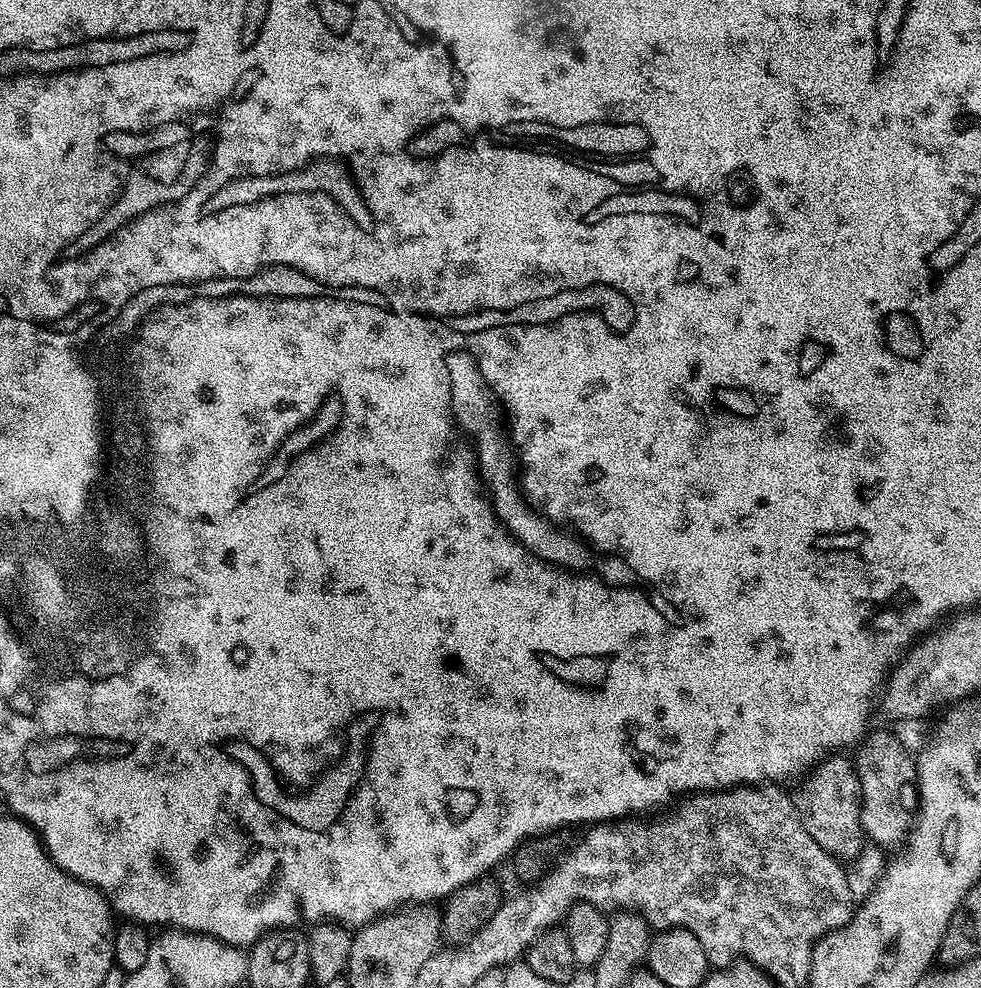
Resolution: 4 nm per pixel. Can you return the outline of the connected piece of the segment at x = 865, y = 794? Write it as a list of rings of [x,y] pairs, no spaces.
[[[869,731],[855,749],[854,763],[860,783],[860,821],[864,835],[881,849],[896,850],[907,841],[914,823],[914,812],[904,805],[904,791],[917,783],[917,761],[908,748],[892,732]]]

